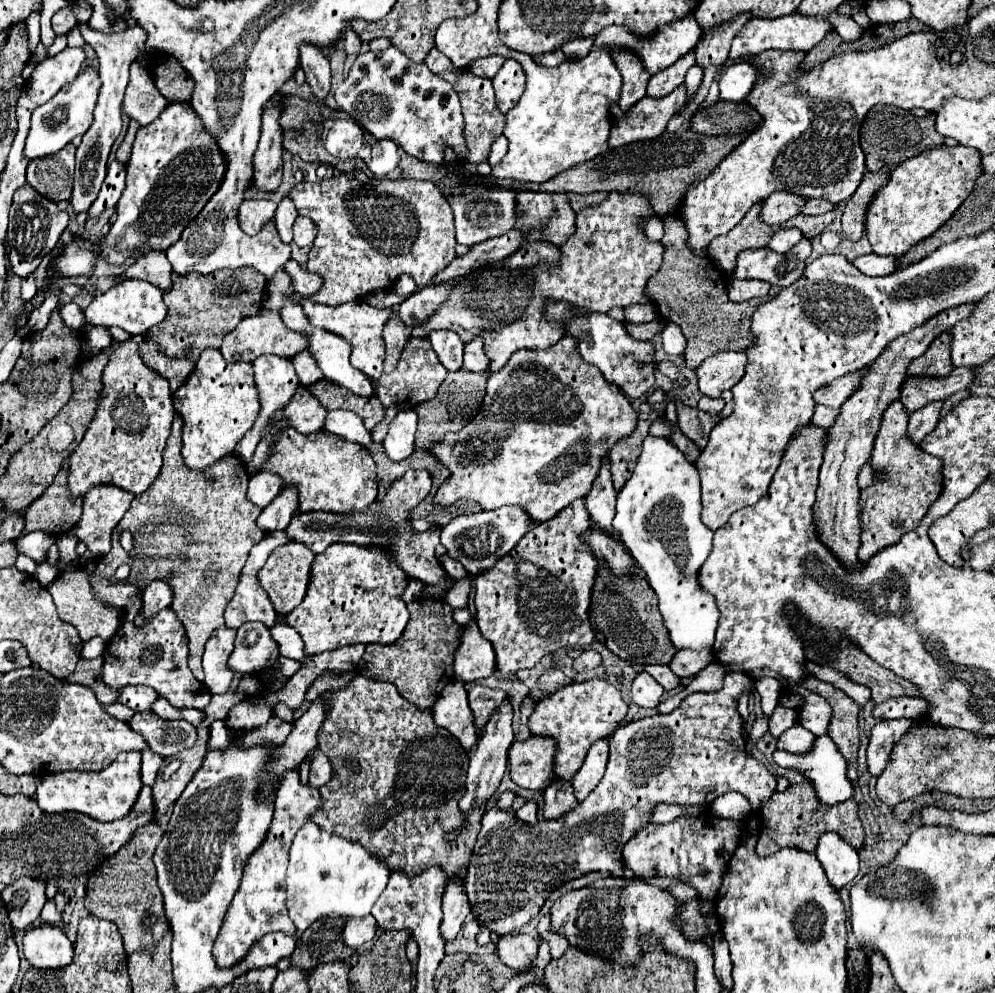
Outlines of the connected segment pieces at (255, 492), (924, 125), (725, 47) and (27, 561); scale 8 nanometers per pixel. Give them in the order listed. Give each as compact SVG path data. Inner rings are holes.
M258 471L256 475L250 477L248 501L254 503L256 507L264 509L280 491L282 491L282 483L278 483L278 475Z
M876 105L864 119L860 127L860 143L862 151L866 155L866 167L868 171L880 171L882 167L896 167L902 161L916 157L922 151L930 151L934 147L944 145L944 137L936 131L936 117L934 113L928 113L926 117L914 117L908 111L902 111L900 107L884 107Z
M740 13L728 23L718 25L716 29L704 31L698 45L696 45L696 63L700 69L712 69L720 67L728 59L728 51L732 45L734 35L744 27L744 23L750 19L750 13Z
M19 554L15 563L15 567L22 572L33 574L36 570L36 563L31 558Z

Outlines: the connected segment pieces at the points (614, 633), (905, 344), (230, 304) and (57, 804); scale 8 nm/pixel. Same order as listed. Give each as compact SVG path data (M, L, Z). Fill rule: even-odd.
M598 567L596 583L592 589L590 623L596 641L606 645L614 655L632 665L666 665L676 653L676 647L672 647L668 631L662 623L654 589L650 589L644 577L634 575L634 579L614 579L614 575L606 575L606 571Z
M966 303L966 305L946 309L940 315L934 315L926 323L890 341L888 347L868 367L866 375L862 375L858 389L854 389L852 395L842 403L840 415L830 427L830 435L828 435L830 443L826 445L826 451L824 451L824 463L820 467L820 485L818 485L820 537L826 539L826 545L834 549L834 555L838 555L842 563L858 563L856 553L858 553L858 527L860 527L860 509L858 509L860 487L856 483L856 477L862 471L864 463L870 459L870 453L878 435L878 427L882 421L882 413L890 407L892 401L898 399L898 391L900 391L902 379L906 377L910 361L920 357L940 333L950 331L958 321L968 319L974 307L976 303Z
M252 267L222 269L210 275L172 273L172 289L164 293L168 315L158 327L144 333L144 341L156 343L158 351L166 357L196 363L204 349L220 349L224 335L234 331L234 327L242 321L242 315L250 317L262 309L264 287L266 279L262 279L262 275L258 275Z
M122 753L118 755L118 759L114 759L110 767L106 767L100 773L82 773L82 771L48 773L38 783L34 799L46 813L78 811L98 821L122 819L130 811L134 799L138 797L138 791L142 789L142 781L138 779L138 767L140 767L138 753Z

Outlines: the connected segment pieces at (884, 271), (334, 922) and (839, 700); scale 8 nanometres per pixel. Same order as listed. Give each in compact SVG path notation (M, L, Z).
M874 253L862 255L854 259L854 265L864 273L864 275L890 275L896 271L896 259L894 257L878 257Z
M322 917L296 935L296 949L290 957L294 967L310 971L322 963L348 961L352 947L342 945L342 917Z
M810 679L806 683L810 691L818 691L822 697L828 699L828 703L834 709L834 715L831 717L828 727L830 739L836 743L838 751L844 755L848 769L846 775L850 779L858 779L856 775L856 753L858 753L858 711L860 707L840 689L834 685L820 681L820 679Z

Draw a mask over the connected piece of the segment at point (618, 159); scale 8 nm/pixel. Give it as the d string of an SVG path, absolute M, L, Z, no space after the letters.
M692 131L678 133L662 133L660 137L630 143L620 149L610 149L606 155L598 159L580 163L562 175L542 183L542 185L522 185L514 181L496 181L490 177L480 177L484 183L500 183L504 187L514 189L532 189L532 191L574 191L574 193L594 193L594 191L618 191L618 193L640 193L644 195L652 209L658 215L674 213L678 207L678 199L682 199L682 191L690 179L704 179L710 173L710 167L718 165L738 143L742 143L752 131L744 131L738 135L722 135L722 137L706 137Z

